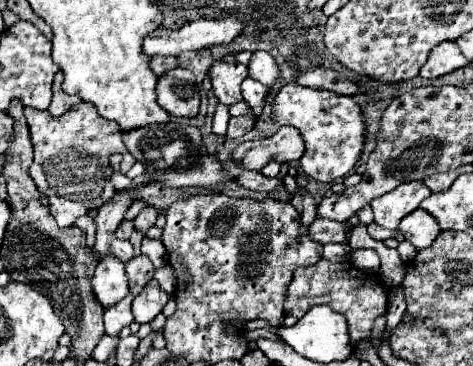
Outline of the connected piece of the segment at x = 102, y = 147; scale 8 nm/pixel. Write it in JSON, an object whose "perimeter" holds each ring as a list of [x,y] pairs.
{"perimeter":[[[88,102],[72,106],[60,118],[54,118],[48,110],[34,108],[24,108],[24,116],[34,146],[34,162],[28,172],[36,182],[36,188],[48,198],[58,228],[72,226],[74,220],[84,216],[92,206],[100,208],[116,194],[116,188],[110,182],[114,168],[108,158],[114,152],[126,150],[118,124],[102,120],[94,104]]]}

